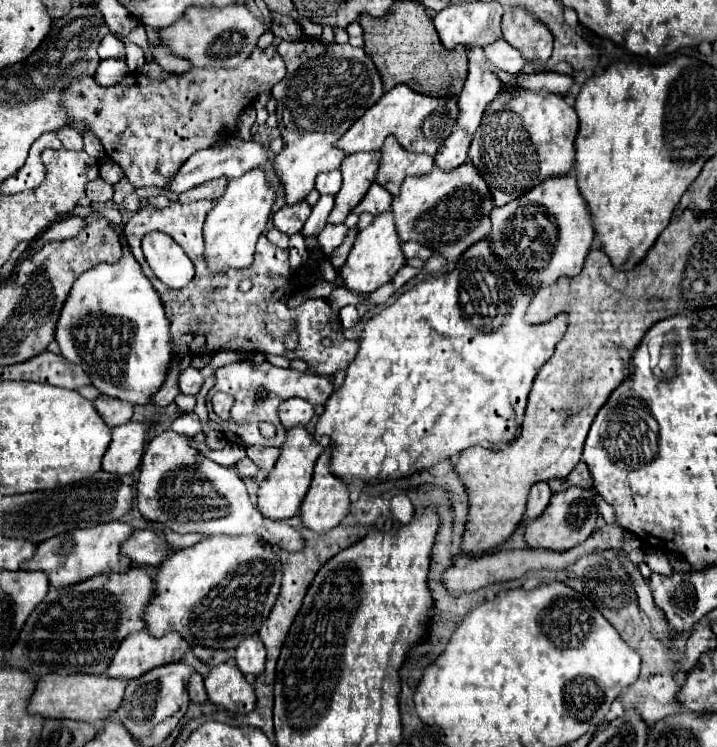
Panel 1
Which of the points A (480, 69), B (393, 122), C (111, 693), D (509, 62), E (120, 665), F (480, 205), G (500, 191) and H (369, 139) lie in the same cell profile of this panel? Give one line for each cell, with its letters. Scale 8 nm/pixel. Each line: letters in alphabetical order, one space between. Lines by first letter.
A
B H
C
D
E
F
G

